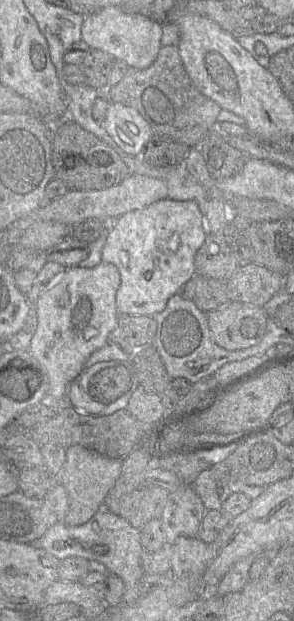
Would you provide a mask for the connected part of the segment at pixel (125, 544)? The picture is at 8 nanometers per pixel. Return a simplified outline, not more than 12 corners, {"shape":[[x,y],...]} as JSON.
{"shape":[[101,509],[79,526],[56,523],[30,544],[59,561],[97,561],[140,599],[139,530]]}

